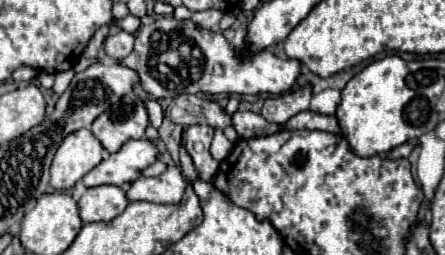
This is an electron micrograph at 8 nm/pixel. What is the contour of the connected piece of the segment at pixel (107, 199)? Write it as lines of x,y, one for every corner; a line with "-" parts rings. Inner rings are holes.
99,185
87,189
79,199
79,215
83,223
111,221
127,207
125,191
117,185

